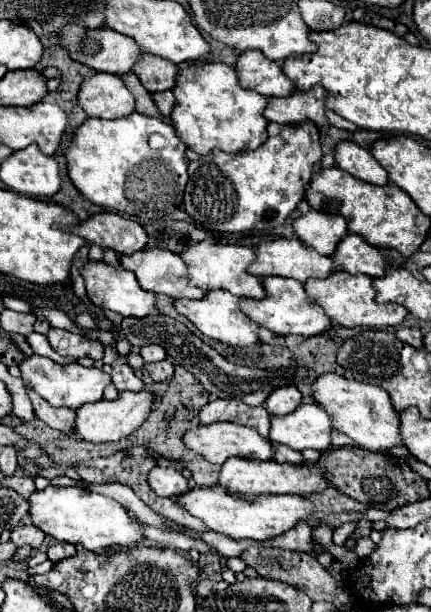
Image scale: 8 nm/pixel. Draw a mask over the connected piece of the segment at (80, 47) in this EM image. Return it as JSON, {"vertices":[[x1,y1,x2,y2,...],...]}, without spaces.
{"vertices":[[66,26,62,30,62,44,66,46,72,60,82,62,96,72,108,72,116,76,126,76,132,72,136,60,142,56,142,48,130,38,110,28,100,30,80,30,80,26]]}

